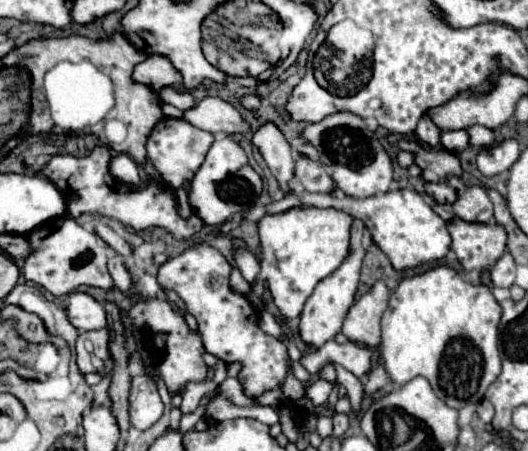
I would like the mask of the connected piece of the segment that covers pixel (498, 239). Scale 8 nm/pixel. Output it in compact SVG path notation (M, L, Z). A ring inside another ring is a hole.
M456 218L454 222L448 224L448 230L452 236L452 250L466 272L468 270L478 270L480 274L488 272L506 250L506 230L500 224L494 224L494 222L492 224L468 224Z

